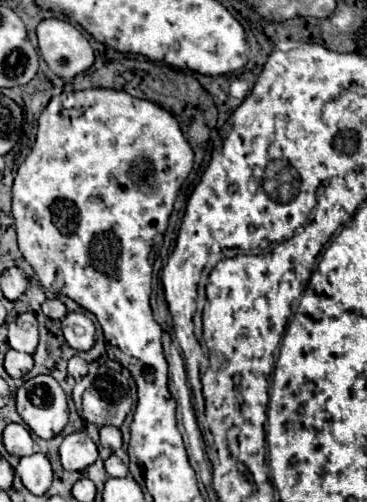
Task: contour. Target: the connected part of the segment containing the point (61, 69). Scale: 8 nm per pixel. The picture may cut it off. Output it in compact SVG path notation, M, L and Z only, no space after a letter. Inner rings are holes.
M47 18L37 26L39 52L61 78L73 78L93 64L93 48L83 32L67 20Z

